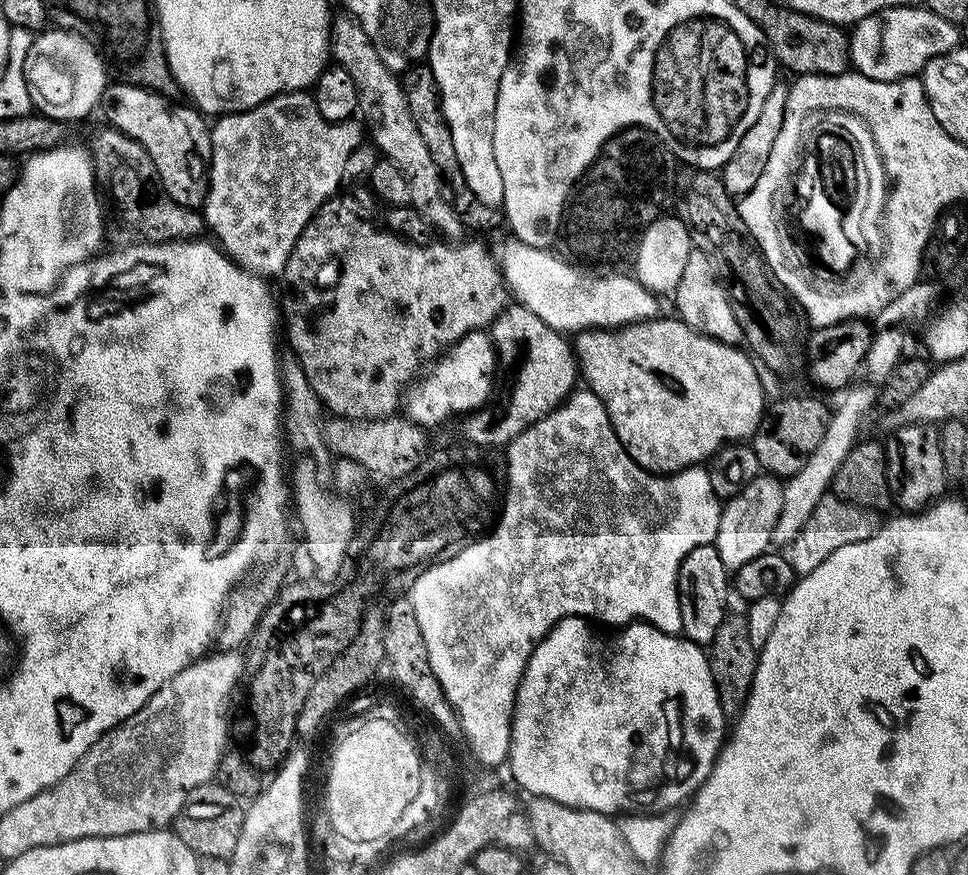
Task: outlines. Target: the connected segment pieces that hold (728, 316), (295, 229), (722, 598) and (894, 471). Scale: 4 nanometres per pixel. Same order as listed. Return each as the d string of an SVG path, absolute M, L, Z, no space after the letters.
M694 250L690 258L686 258L686 266L682 269L682 278L678 278L678 286L674 293L676 299L675 315L686 326L690 326L698 334L706 338L714 338L723 344L744 344L742 322L738 322L738 308L727 287L716 277L712 257L702 251Z
M307 91L271 96L265 104L247 108L245 112L227 113L215 123L211 125L212 162L208 197L202 205L207 231L216 235L215 243L241 268L265 278L279 277L290 258L290 250L294 250L310 218L341 187L346 158L362 144L365 129L356 118L331 124L318 114L316 97Z
M715 543L698 546L682 558L678 578L678 606L682 614L682 635L685 640L701 646L711 644L718 626L729 615L728 596L730 597L730 571L722 564Z
M905 424L895 429L893 436L896 437L886 444L892 503L905 513L915 514L945 495L946 477L940 434L930 424Z

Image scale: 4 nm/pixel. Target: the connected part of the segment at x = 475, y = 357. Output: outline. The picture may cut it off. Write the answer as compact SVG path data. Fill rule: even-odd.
M484 330L468 332L457 344L453 344L451 348L447 349L423 373L419 383L411 389L406 400L406 408L408 404L406 415L421 428L432 430L435 424L440 424L443 420L450 419L451 416L459 417L461 414L485 407L493 395L492 384L494 388L497 376L498 357L496 348L492 344L491 335Z

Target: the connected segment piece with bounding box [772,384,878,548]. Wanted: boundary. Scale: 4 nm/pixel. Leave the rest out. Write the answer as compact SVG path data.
M851 385L840 395L837 395L840 397L837 398L835 403L831 403L826 434L823 435L822 442L818 444L813 454L810 454L806 465L785 481L782 510L780 510L772 534L772 542L777 547L787 547L797 537L798 531L802 530L802 526L806 524L810 514L814 512L814 507L818 506L821 498L827 495L832 484L832 478L839 466L845 461L854 444L857 443L860 436L858 434L860 422L872 404L875 405L878 398L877 389L873 385L858 385Z

